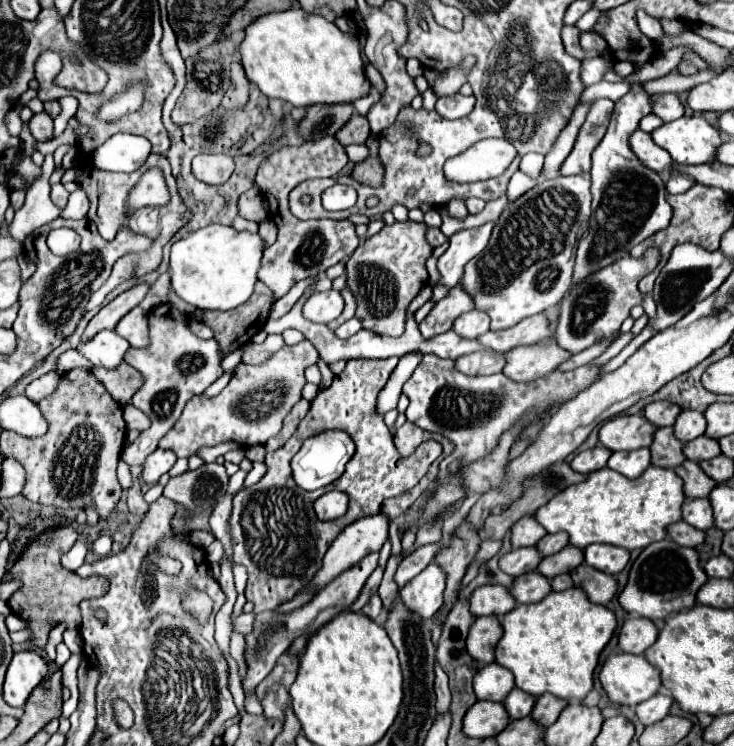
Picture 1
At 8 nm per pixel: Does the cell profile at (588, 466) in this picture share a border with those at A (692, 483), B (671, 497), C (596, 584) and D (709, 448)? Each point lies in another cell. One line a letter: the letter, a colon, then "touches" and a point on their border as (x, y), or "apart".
A: apart
B: touches (596, 469)
C: apart
D: apart

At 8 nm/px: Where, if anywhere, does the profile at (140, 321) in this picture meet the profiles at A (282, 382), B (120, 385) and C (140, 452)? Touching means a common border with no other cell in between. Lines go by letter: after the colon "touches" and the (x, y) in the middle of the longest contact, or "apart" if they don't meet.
A: apart
B: apart
C: touches (147, 334)

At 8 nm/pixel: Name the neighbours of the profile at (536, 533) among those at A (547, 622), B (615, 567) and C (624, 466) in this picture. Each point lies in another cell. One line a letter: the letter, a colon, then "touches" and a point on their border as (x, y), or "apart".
A: apart
B: apart
C: apart

